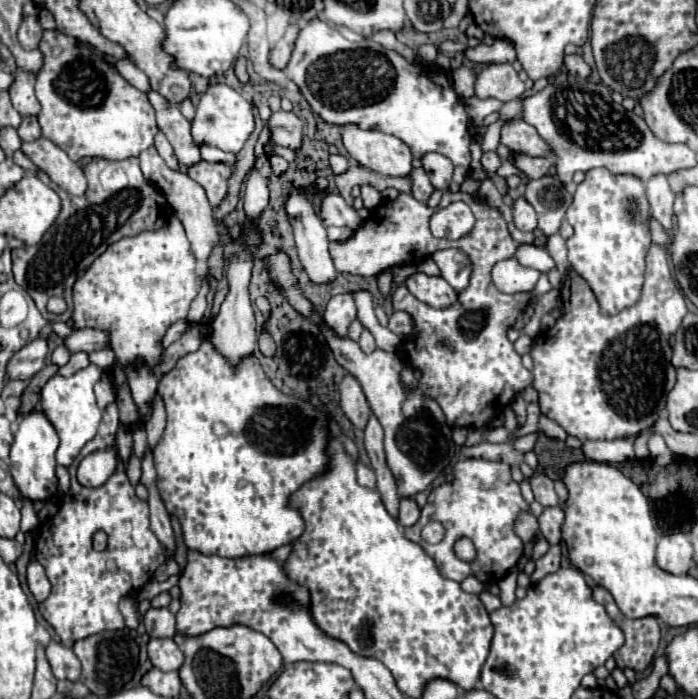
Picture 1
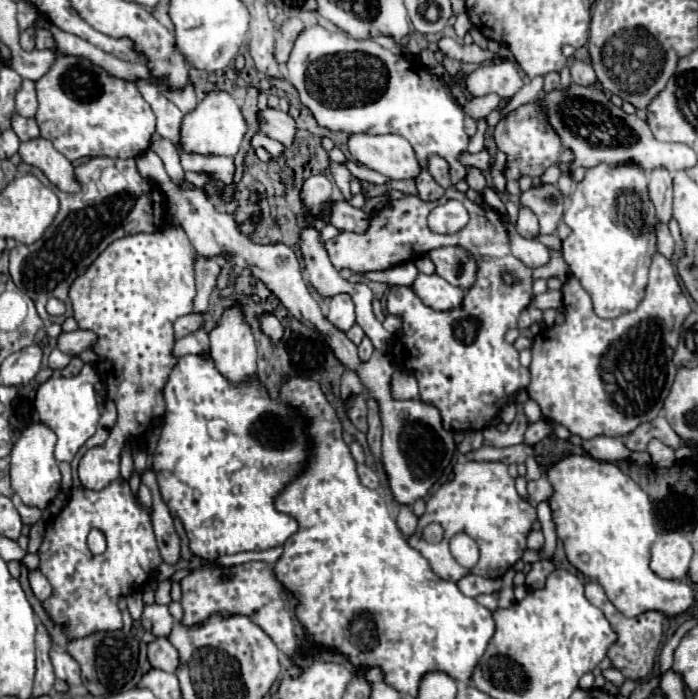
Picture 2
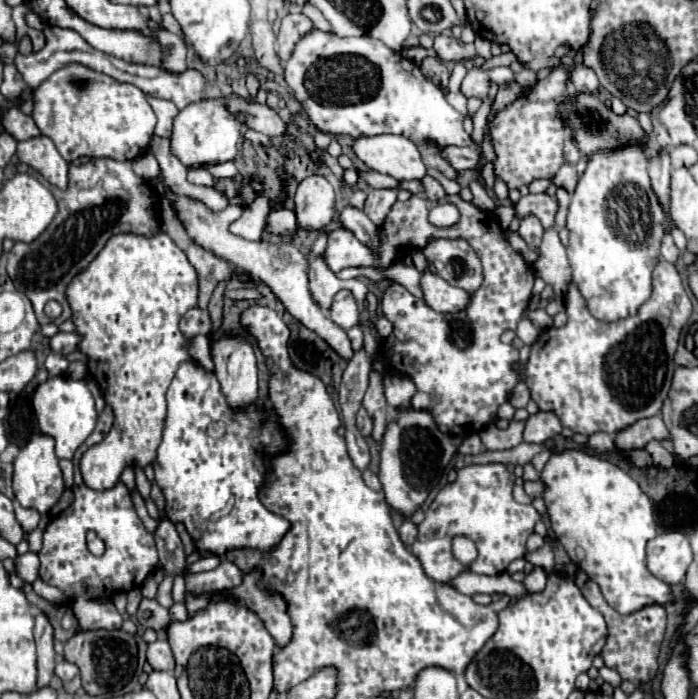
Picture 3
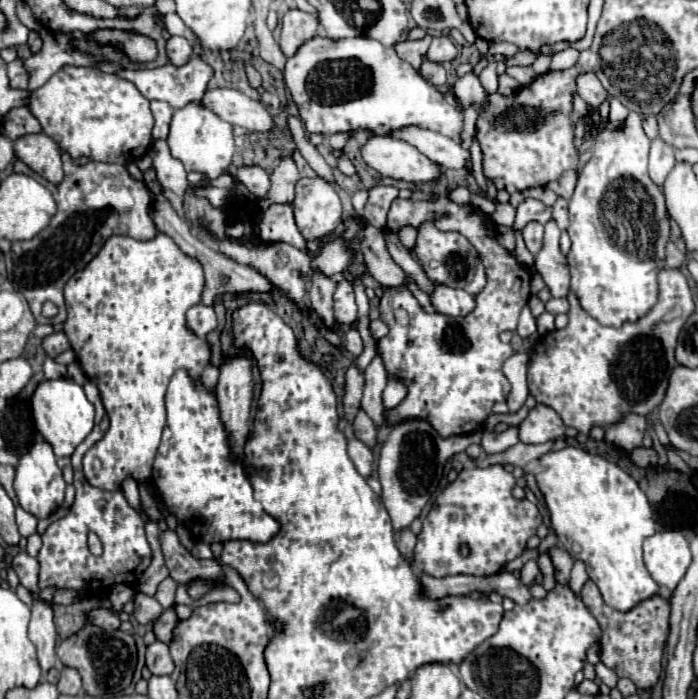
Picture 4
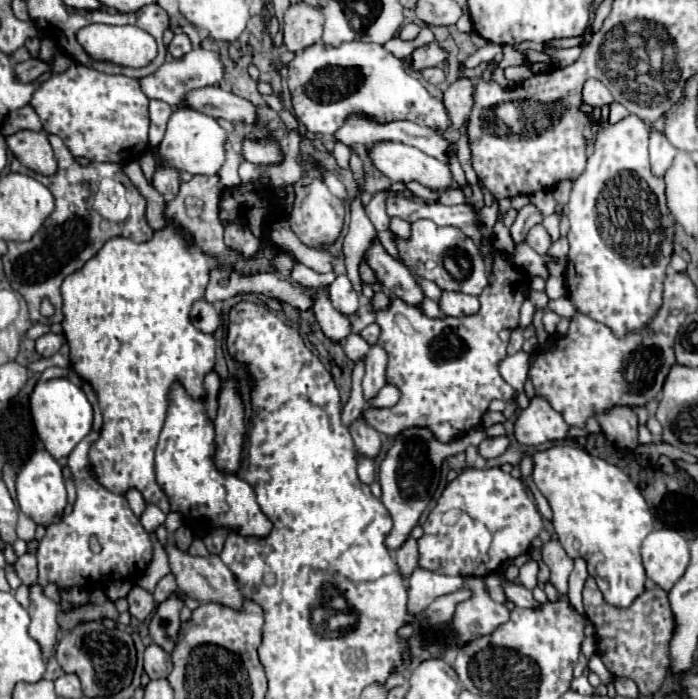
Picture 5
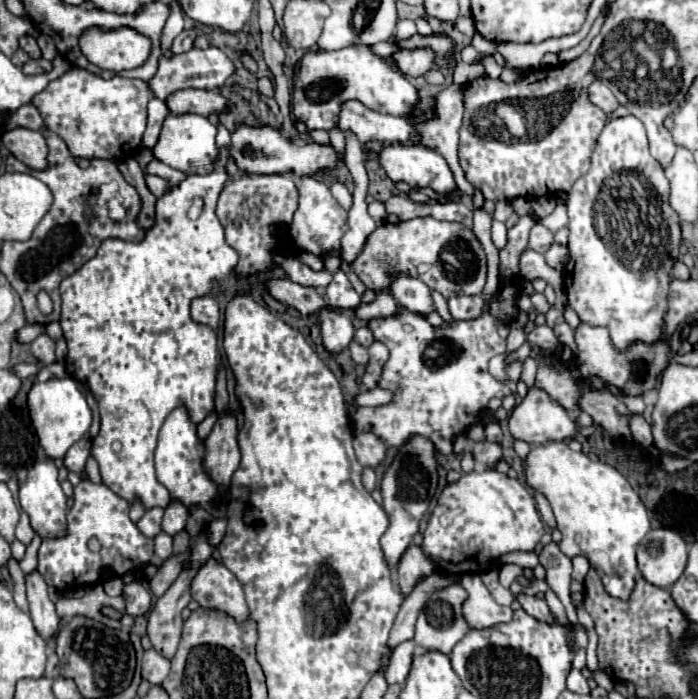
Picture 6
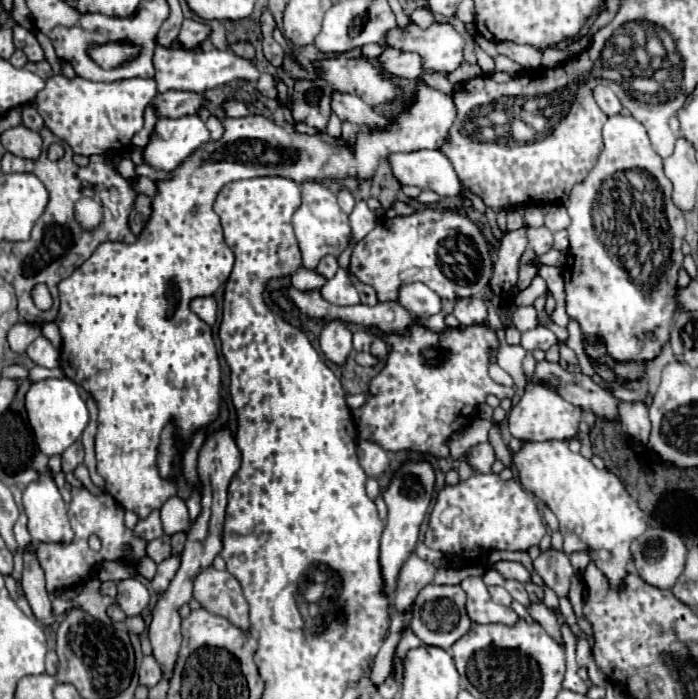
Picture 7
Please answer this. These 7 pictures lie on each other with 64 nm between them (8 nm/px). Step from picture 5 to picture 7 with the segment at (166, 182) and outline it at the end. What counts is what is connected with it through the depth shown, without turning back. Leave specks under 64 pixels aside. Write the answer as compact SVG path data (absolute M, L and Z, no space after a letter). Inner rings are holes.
M138 178L136 182L130 182L130 186L134 188L134 192L144 194L144 196L148 196L148 198L152 198L152 196L156 194L156 184L154 184L154 180L150 180L150 178Z

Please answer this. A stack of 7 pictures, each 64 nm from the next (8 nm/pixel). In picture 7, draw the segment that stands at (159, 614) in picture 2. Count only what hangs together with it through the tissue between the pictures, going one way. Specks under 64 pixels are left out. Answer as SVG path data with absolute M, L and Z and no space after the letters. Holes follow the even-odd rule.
M126 578L118 582L118 594L116 594L116 604L122 608L126 616L136 616L148 606L150 594L146 586L136 580L136 578Z

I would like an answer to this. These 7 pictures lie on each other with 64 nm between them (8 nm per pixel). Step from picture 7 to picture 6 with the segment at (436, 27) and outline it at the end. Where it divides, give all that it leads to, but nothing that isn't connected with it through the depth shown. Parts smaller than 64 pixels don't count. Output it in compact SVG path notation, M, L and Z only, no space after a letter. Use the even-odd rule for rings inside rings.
M434 32L430 36L420 36L414 34L406 40L398 40L396 42L400 48L430 48L434 52L434 64L438 68L448 68L448 66L456 66L458 62L458 48L456 48L456 40L450 38L444 32Z

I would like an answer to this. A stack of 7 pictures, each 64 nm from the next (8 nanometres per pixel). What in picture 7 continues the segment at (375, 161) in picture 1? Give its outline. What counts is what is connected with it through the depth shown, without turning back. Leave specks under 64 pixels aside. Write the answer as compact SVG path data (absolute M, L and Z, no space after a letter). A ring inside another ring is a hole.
M418 150L410 154L392 154L388 158L394 176L400 184L418 186L420 190L432 190L440 196L458 196L462 184L440 150Z

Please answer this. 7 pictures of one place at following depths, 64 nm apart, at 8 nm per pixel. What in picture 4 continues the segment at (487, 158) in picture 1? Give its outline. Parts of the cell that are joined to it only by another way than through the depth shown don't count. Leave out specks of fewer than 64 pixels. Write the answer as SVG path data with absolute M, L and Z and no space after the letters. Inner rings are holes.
M398 128L398 132L390 132L390 136L406 140L444 168L460 170L464 168L464 160L470 156L470 152L460 148L458 142L446 136L438 136L438 132L430 132L426 128Z

